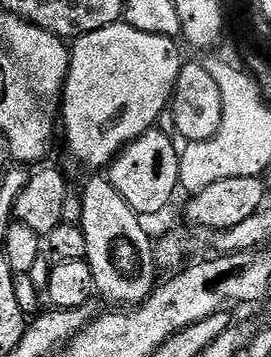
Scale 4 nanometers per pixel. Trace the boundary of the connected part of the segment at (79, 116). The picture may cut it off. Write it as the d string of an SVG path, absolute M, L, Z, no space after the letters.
M125 23L106 25L83 37L74 38L71 66L61 98L61 133L67 136L67 149L75 161L91 171L103 171L119 156L130 141L160 124L159 116L168 112L175 93L177 75L183 70L185 58L179 54L176 38L145 35L137 27Z

